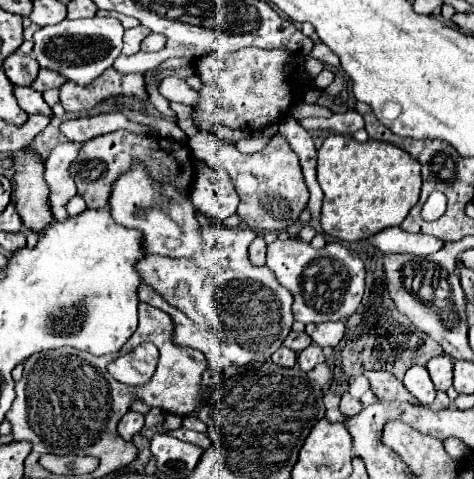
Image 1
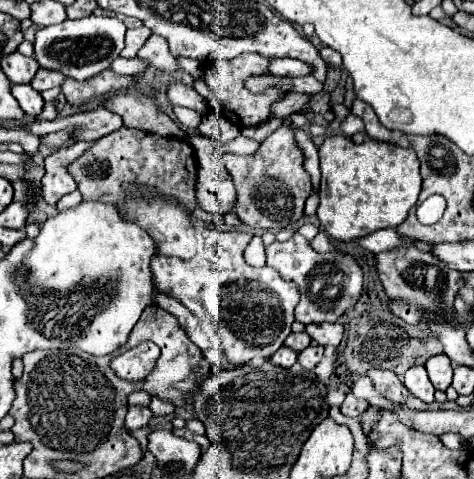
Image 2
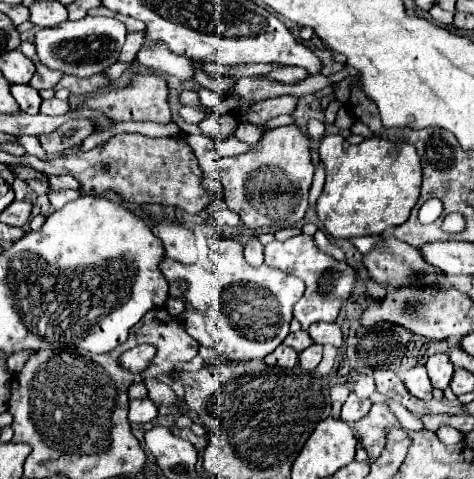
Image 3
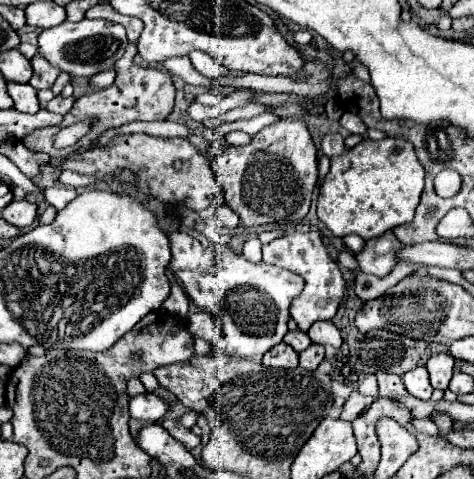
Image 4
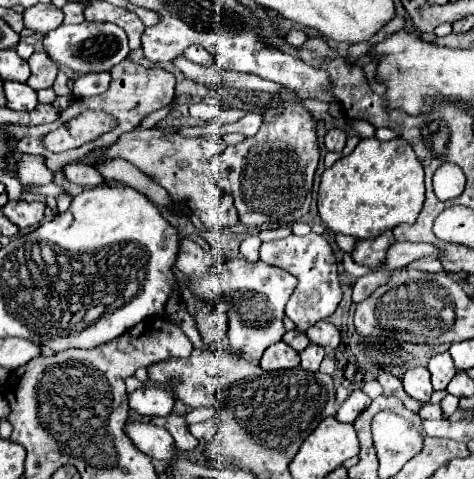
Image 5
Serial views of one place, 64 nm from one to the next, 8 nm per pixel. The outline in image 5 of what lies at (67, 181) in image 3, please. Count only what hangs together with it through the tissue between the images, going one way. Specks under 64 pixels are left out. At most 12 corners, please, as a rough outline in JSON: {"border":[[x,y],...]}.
{"border":[[68,164],[64,176],[80,186],[100,186],[100,172],[88,164]]}

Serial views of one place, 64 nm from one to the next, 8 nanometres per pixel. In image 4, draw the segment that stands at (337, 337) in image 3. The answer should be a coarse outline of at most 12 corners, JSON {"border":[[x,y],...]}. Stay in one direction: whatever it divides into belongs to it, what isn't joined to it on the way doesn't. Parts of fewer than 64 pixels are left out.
{"border":[[316,322],[308,336],[316,344],[342,346],[340,330],[332,322]]}

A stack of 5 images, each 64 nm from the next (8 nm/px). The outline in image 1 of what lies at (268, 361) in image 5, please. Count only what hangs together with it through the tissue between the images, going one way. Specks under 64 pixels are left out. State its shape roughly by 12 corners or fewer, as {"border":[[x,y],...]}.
{"border":[[282,346],[272,360],[280,366],[292,368],[296,352]]}

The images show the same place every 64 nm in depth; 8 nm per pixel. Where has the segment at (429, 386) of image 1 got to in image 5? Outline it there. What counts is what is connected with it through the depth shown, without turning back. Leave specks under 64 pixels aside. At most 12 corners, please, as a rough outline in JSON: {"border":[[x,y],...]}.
{"border":[[412,368],[402,376],[404,390],[426,404],[432,396],[430,372]]}

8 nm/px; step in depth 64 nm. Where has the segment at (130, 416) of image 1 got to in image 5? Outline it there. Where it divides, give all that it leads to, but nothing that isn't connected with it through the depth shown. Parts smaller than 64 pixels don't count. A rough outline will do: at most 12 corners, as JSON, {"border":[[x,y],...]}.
{"border":[[142,386],[130,394],[140,416],[168,416],[174,406],[170,388]]}

